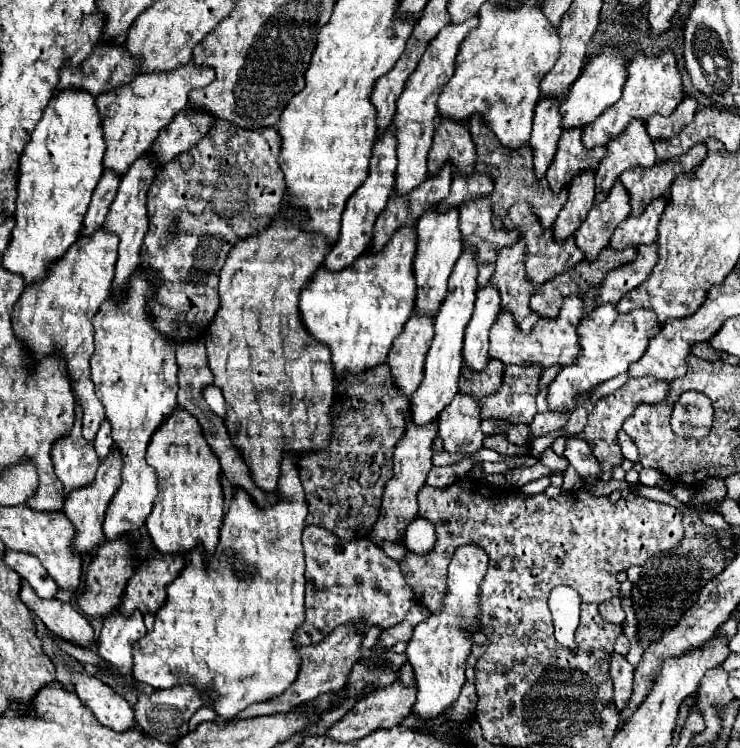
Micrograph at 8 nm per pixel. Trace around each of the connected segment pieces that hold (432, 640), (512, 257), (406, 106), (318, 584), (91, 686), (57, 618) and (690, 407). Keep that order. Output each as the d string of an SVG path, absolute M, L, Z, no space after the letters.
M475 544L459 546L449 564L447 598L443 610L439 614L431 614L413 630L405 654L409 658L409 664L413 666L417 682L417 700L413 704L413 714L423 722L445 716L445 712L457 702L461 686L465 684L465 660L471 652L473 632L479 630L475 622L479 602L477 594L479 584L487 572L487 562L489 558L483 548Z
M523 236L511 244L505 246L499 252L495 274L491 276L491 284L495 284L501 292L501 308L513 312L519 328L523 332L529 332L531 326L539 320L537 312L531 312L529 298L533 294L531 280L527 280L525 268L525 248L523 248Z
M473 16L461 24L447 24L427 46L417 70L407 78L405 90L401 98L397 100L397 114L395 114L395 126L397 126L397 180L395 180L395 190L399 194L411 192L411 188L419 186L427 178L427 154L433 142L433 132L435 132L435 120L439 116L437 110L437 100L443 90L443 86L449 82L449 78L455 72L455 58L459 52L459 44L471 32L477 28L479 16Z
M305 526L303 530L303 548L307 562L307 590L305 590L305 622L295 630L293 642L295 646L311 646L319 644L327 634L331 634L339 624L353 624L355 632L365 634L369 628L379 626L381 630L399 624L409 608L415 604L415 594L405 582L399 564L389 558L381 548L375 548L367 538L363 540L339 540L335 532L327 532L327 528Z
M73 672L71 682L75 684L75 694L97 716L99 722L115 732L125 732L135 726L131 706L111 686L85 672Z
M25 580L21 584L21 600L29 610L33 610L41 618L41 622L55 636L81 648L89 648L95 644L93 628L89 620L81 612L77 612L71 604L61 602L57 598L41 600Z
M683 392L673 404L671 428L683 438L703 438L713 422L713 406L701 392Z

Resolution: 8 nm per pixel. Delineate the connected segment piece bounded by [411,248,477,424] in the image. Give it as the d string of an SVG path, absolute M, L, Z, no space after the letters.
M463 248L463 252L461 252L459 260L455 262L455 268L449 276L447 296L443 300L443 306L437 312L437 318L435 318L435 338L427 352L423 382L411 394L411 418L415 424L427 424L429 420L437 418L439 412L453 400L453 396L459 390L457 380L459 380L459 370L463 366L463 332L471 320L475 292L477 292L475 248Z

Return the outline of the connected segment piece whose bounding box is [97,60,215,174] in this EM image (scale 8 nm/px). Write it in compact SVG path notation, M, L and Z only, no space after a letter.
M195 62L181 64L179 68L167 72L143 72L137 74L131 82L123 84L123 88L115 88L115 92L107 92L97 96L97 108L103 116L103 130L105 130L105 168L113 168L119 174L125 174L133 160L145 154L153 140L157 138L159 130L165 128L171 118L187 106L189 92L193 88L203 88L215 80L213 68L195 68Z

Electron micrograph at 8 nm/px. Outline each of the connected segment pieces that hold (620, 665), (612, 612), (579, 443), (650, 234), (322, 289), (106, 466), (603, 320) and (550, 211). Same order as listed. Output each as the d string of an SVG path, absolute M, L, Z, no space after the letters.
M611 652L609 656L609 674L613 680L613 688L615 688L615 706L617 710L621 710L633 690L633 666L627 662L625 656Z
M615 598L615 602L613 600L607 600L607 602L599 604L599 614L603 616L603 620L621 626L623 620L625 620L625 612L623 612L623 606L621 606L621 598Z
M571 438L565 446L565 458L569 460L569 464L577 470L577 474L585 480L585 478L601 478L601 468L599 468L599 460L593 456L589 444L583 438Z
M667 198L651 200L647 208L643 210L643 216L631 216L615 228L611 236L613 248L625 248L625 246L639 246L639 244L651 244L657 240L657 224L667 206Z
M401 226L377 254L363 252L351 266L339 272L319 266L307 288L303 288L299 302L303 324L319 342L331 348L337 378L343 378L345 370L359 374L381 364L387 358L393 338L413 314L415 272L411 272L411 260L415 258L415 244L415 228Z
M111 446L111 452L107 454L107 458L99 464L97 468L97 474L95 474L95 480L83 488L77 488L73 490L67 500L65 500L65 506L63 506L63 514L73 522L73 526L77 528L77 536L75 536L75 548L85 554L85 552L93 552L103 540L103 530L101 530L101 524L103 524L103 518L105 518L105 510L107 510L107 504L109 500L113 498L115 490L119 488L121 484L121 458L119 458L119 448Z
M607 302L597 306L589 318L585 316L579 326L581 336L581 356L569 368L561 368L557 378L549 386L549 410L573 410L573 398L579 392L587 392L593 386L607 382L623 374L631 362L639 360L647 348L647 340L659 334L661 324L655 320L655 314L647 308L635 312L615 312L615 304Z
M471 116L471 120L469 120L469 132L477 146L475 170L489 172L495 180L495 190L491 194L495 228L503 226L503 218L507 216L509 206L519 200L529 202L533 206L533 212L539 216L541 226L549 228L555 222L559 210L563 208L563 204L567 200L567 188L563 188L563 192L551 192L551 186L547 184L545 176L543 178L535 176L533 152L531 152L529 144L523 144L523 148L519 148L519 152L511 152L511 148L503 148L503 144L499 144L499 140L495 140L495 136L491 136L491 128L487 128L487 124L483 124L483 120L475 120L475 116Z

